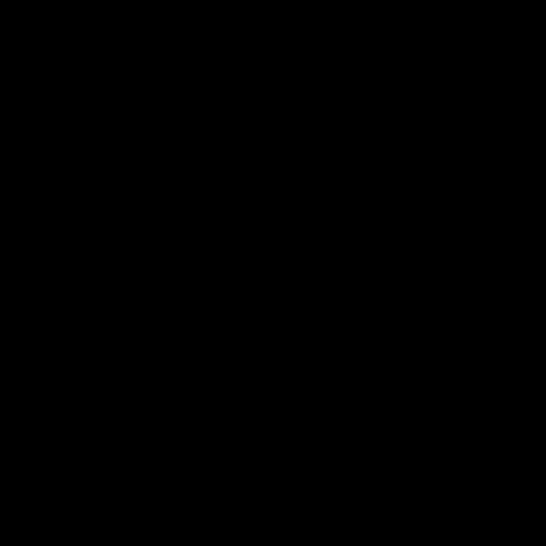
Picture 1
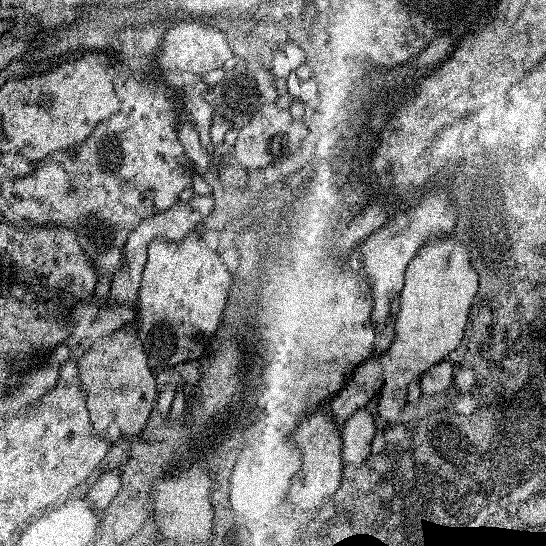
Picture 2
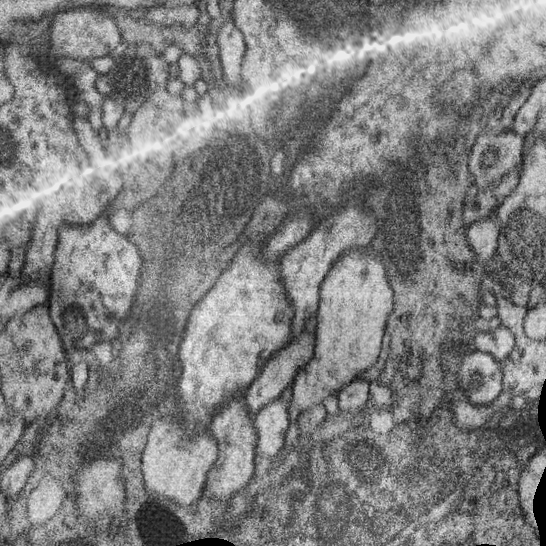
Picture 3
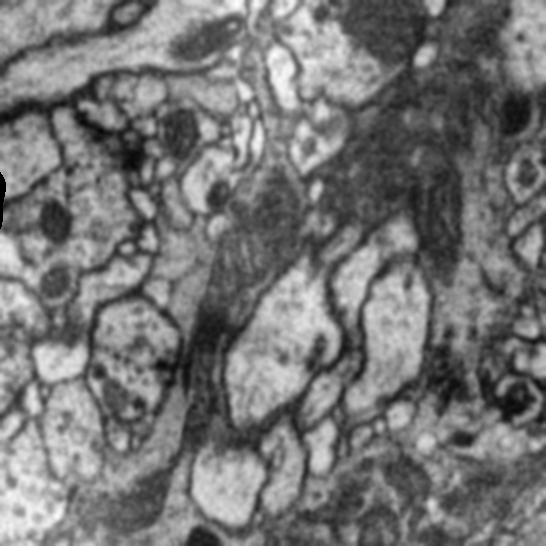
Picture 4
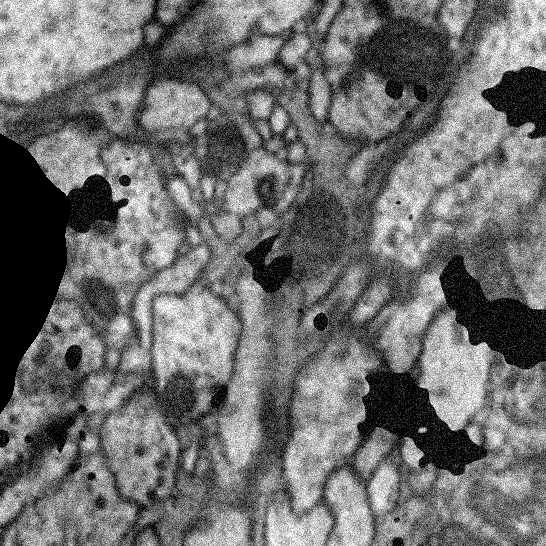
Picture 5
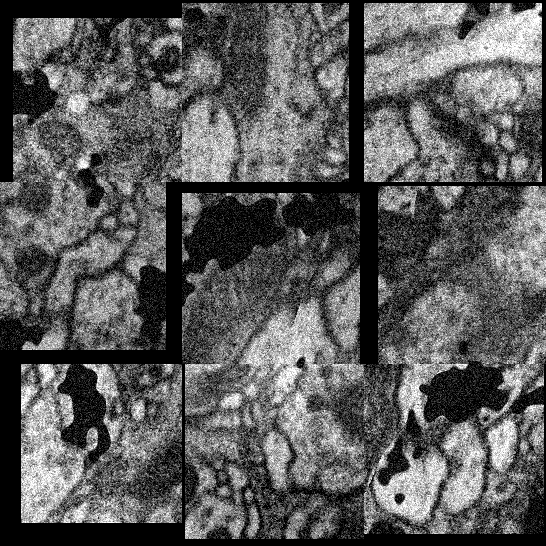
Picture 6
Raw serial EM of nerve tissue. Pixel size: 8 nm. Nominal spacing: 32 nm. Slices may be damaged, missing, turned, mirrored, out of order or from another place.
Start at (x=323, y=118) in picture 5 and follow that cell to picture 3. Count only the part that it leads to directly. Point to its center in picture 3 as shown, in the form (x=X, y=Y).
(x=232, y=46)

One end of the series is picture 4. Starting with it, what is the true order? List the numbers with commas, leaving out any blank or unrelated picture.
4, 6, 3, 2, 5

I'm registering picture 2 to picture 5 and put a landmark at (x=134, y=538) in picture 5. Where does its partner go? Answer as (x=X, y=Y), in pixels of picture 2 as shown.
(x=99, y=473)

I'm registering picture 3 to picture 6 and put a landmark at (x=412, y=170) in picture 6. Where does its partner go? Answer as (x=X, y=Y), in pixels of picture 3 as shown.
(x=7, y=112)

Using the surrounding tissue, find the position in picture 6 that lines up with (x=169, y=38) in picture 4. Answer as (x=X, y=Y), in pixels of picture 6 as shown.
(x=525, y=33)

